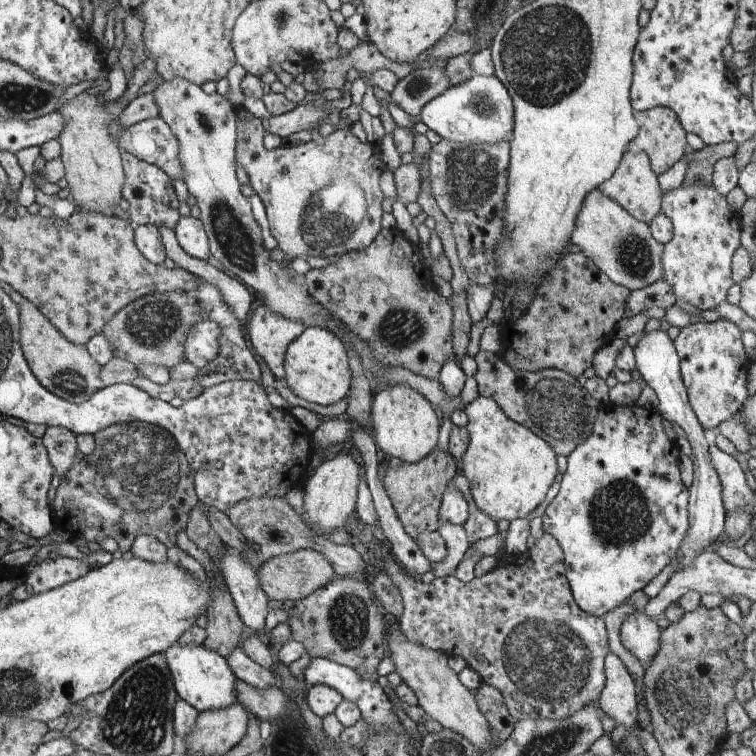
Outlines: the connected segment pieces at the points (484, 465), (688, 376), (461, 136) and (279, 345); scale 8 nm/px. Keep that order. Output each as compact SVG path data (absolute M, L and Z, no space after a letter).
M479 395L474 402L466 405L464 410L468 417L466 428L470 435L470 442L468 442L466 454L460 461L463 466L458 467L458 470L468 481L472 499L478 506L478 510L482 510L495 521L505 519L510 522L530 515L540 503L548 498L548 489L554 484L554 478L558 474L557 454L554 449L537 433L506 416L501 406L492 398Z
M725 319L697 322L680 329L673 340L689 403L703 429L714 429L740 412L748 398L751 361L742 345L742 332Z
M474 74L462 84L451 85L420 112L420 118L430 130L442 139L468 144L498 144L511 142L514 132L514 104L509 90L494 74Z
M263 305L250 314L248 329L254 353L266 362L275 379L286 378L286 351L305 331L305 324L282 318Z

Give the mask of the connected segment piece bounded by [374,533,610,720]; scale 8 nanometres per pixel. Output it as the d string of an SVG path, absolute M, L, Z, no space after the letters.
M544 533L536 541L531 548L536 560L516 560L505 555L492 571L470 582L462 582L455 575L450 575L436 577L430 584L423 583L402 568L386 544L383 543L382 547L376 548L374 558L400 590L403 613L396 621L410 642L462 656L484 683L502 693L510 712L538 708L542 718L560 720L580 712L592 702L598 702L606 682L604 660L610 652L604 618L588 614L576 604L566 578L565 554L554 536Z

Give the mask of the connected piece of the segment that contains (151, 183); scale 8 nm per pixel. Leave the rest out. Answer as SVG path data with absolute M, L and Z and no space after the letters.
M125 152L122 160L125 161L126 172L126 184L122 196L130 204L130 209L127 211L130 214L131 222L136 226L168 226L174 229L181 215L178 211L178 198L170 176L155 164L140 160L130 152Z

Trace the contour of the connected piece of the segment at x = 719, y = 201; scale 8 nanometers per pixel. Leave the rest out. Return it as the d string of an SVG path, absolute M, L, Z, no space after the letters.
M692 184L670 190L662 195L661 208L673 224L672 240L664 245L662 253L662 280L670 284L675 298L684 298L699 310L720 306L732 288L732 257L741 246L738 214L730 210L726 197L714 190L712 184Z

